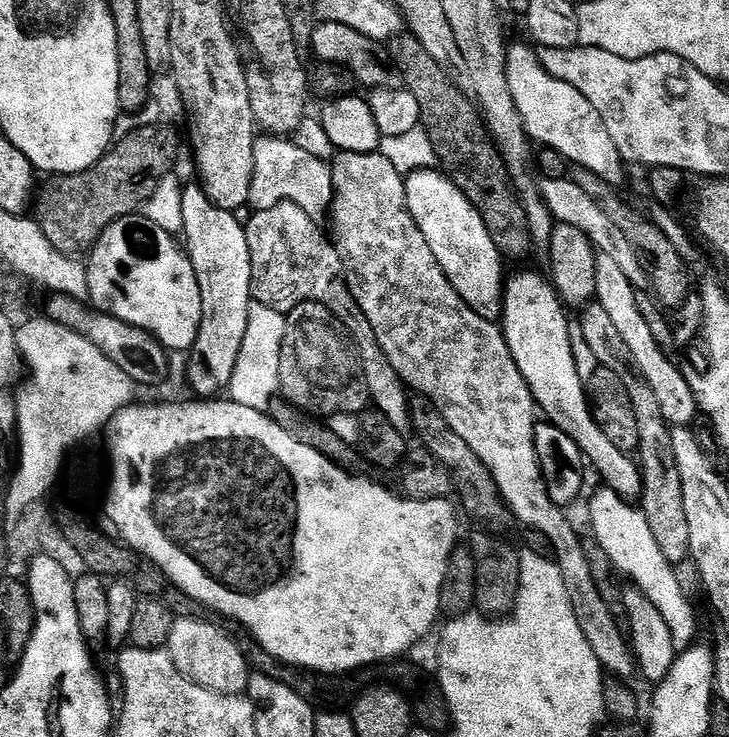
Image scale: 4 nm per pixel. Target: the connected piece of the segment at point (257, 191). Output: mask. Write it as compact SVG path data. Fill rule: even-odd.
M264 134L257 139L254 150L254 168L250 182L248 204L257 212L270 210L283 200L294 202L313 218L320 218L329 209L334 195L332 171L312 152L291 144L291 139Z

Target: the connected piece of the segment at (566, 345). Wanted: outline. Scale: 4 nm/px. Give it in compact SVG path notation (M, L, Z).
M532 272L512 275L505 283L501 307L500 326L507 340L511 357L519 372L526 378L533 401L545 419L556 429L562 430L578 446L585 461L588 460L608 487L627 502L639 499L643 476L635 459L624 453L610 438L603 434L594 422L589 410L584 381L578 374L574 362L573 348L569 340L569 317L563 313L565 307L551 283Z

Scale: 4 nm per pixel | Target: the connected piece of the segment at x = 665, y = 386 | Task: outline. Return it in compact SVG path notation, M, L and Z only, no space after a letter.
M597 255L595 299L602 306L602 310L610 314L610 322L614 322L618 334L622 334L622 342L626 342L635 371L650 386L650 390L654 390L654 398L658 398L658 406L662 410L665 422L673 429L688 428L691 420L698 416L692 388L688 384L687 375L681 369L680 372L676 369L669 353L661 350L658 342L654 342L654 334L650 334L642 314L638 314L638 302L634 302L636 291L612 259Z

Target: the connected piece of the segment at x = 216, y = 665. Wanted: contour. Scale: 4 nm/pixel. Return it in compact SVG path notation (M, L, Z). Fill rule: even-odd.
M177 617L171 626L166 651L174 666L187 679L204 689L239 695L247 689L250 666L231 636L218 630L211 621Z

